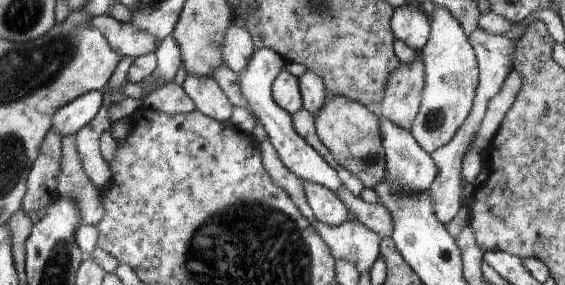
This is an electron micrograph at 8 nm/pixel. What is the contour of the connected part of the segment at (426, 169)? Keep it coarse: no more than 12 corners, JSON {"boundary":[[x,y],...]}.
{"boundary":[[379,116],[386,180],[398,192],[424,192],[432,158],[411,132]]}

